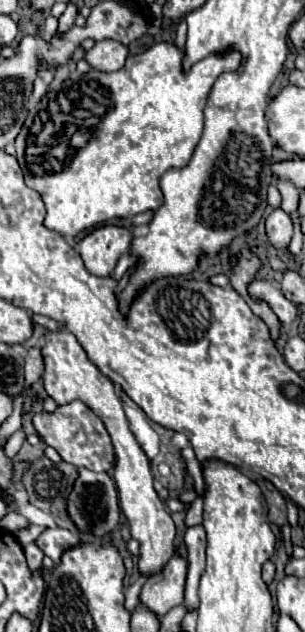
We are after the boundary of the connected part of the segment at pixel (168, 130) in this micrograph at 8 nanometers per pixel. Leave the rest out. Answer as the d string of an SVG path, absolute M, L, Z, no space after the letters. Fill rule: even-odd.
M160 41L160 43L154 43L152 47L148 47L146 51L138 53L138 55L130 55L126 59L126 65L120 69L120 71L114 71L114 73L104 73L104 71L88 71L86 75L80 75L78 79L68 79L60 91L50 91L36 107L34 107L34 113L26 119L20 135L16 137L16 157L18 157L18 163L24 171L24 177L26 177L26 183L36 189L40 195L42 195L42 201L46 205L46 219L44 219L44 225L48 229L56 229L58 233L62 233L64 237L68 235L78 235L80 231L86 231L86 229L92 229L92 227L98 227L98 225L104 225L112 219L128 219L128 217L134 217L138 213L144 213L144 211L156 211L160 205L162 205L162 191L160 191L160 177L170 171L170 169L182 169L188 161L190 161L190 155L194 153L194 147L198 145L198 139L202 135L202 109L206 105L206 95L210 95L210 87L214 85L214 79L218 79L218 75L222 75L222 71L236 71L238 69L238 63L242 63L242 55L238 55L238 51L216 51L214 55L208 55L206 59L194 63L194 67L190 67L190 71L186 71L182 67L182 55L184 51L180 47L176 47L174 43L170 41ZM52 101L60 101L62 107L58 107L58 111L52 109ZM32 131L52 131L52 137L54 141L48 143L48 145L40 145L40 143L32 143Z

